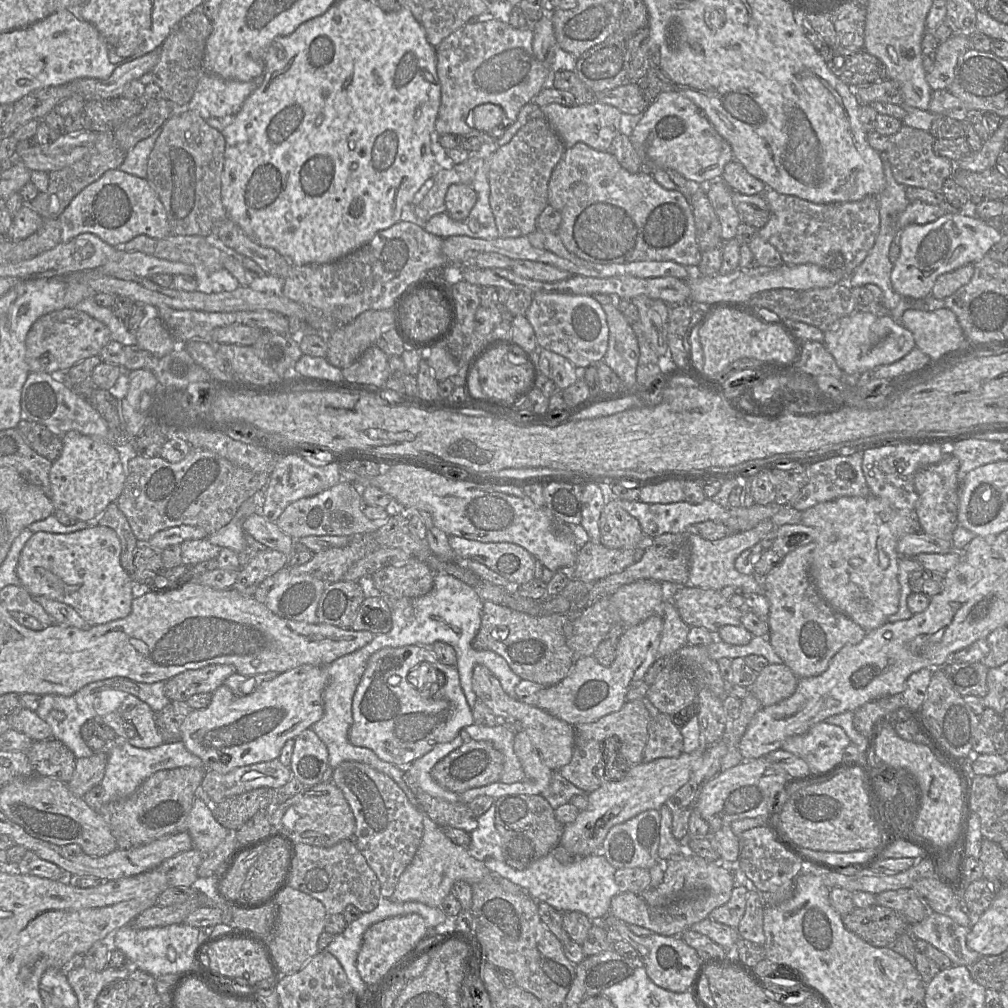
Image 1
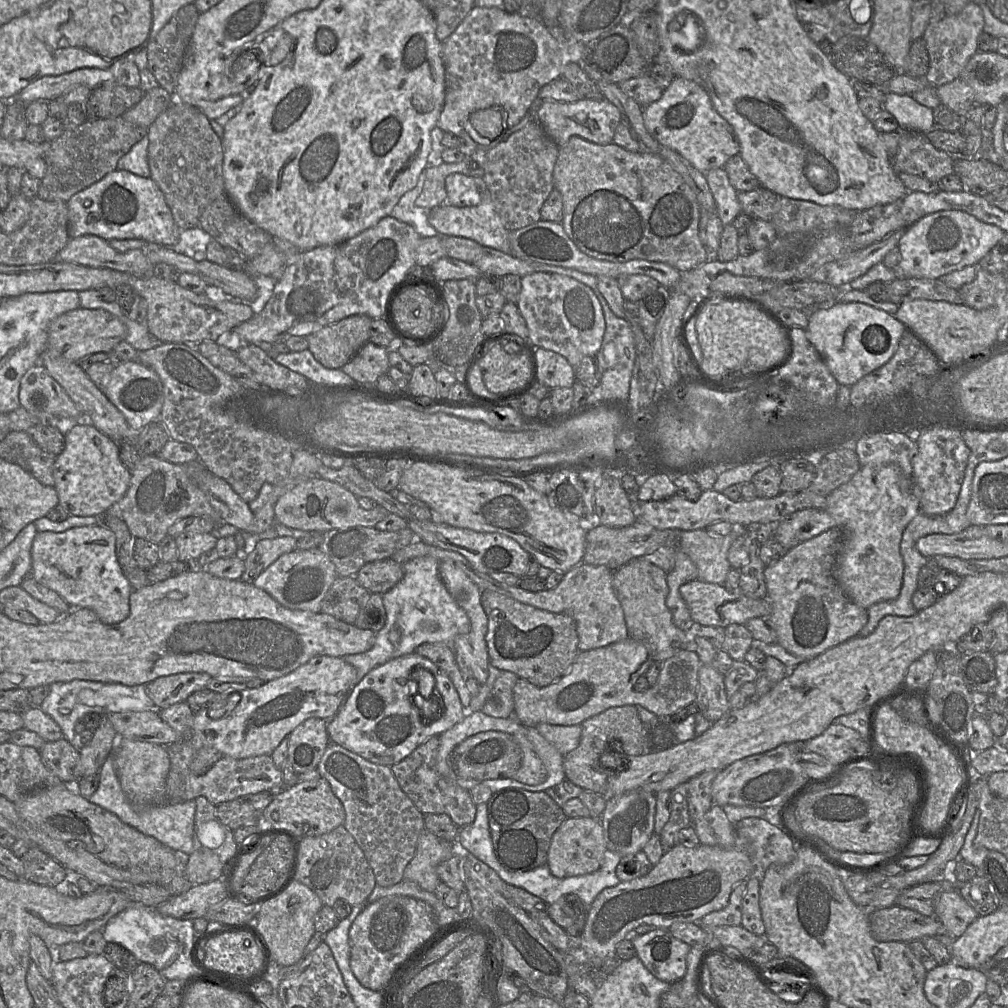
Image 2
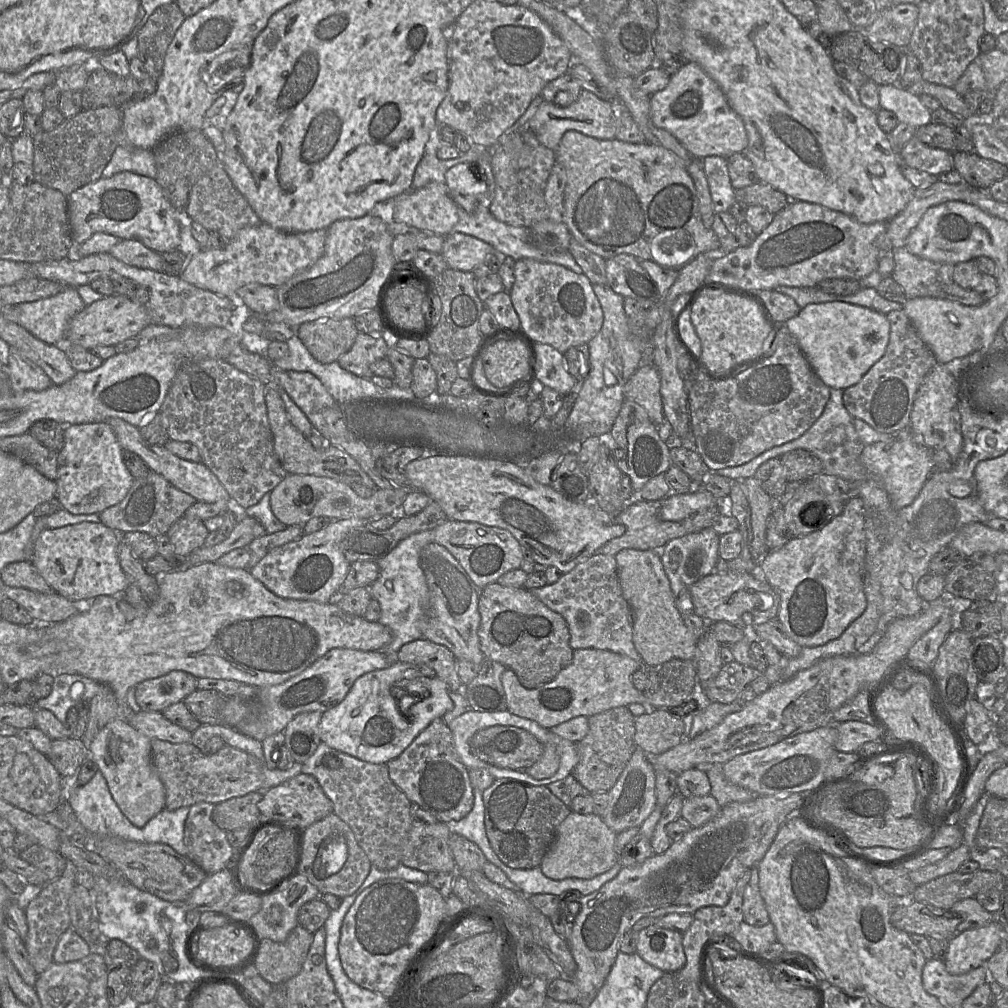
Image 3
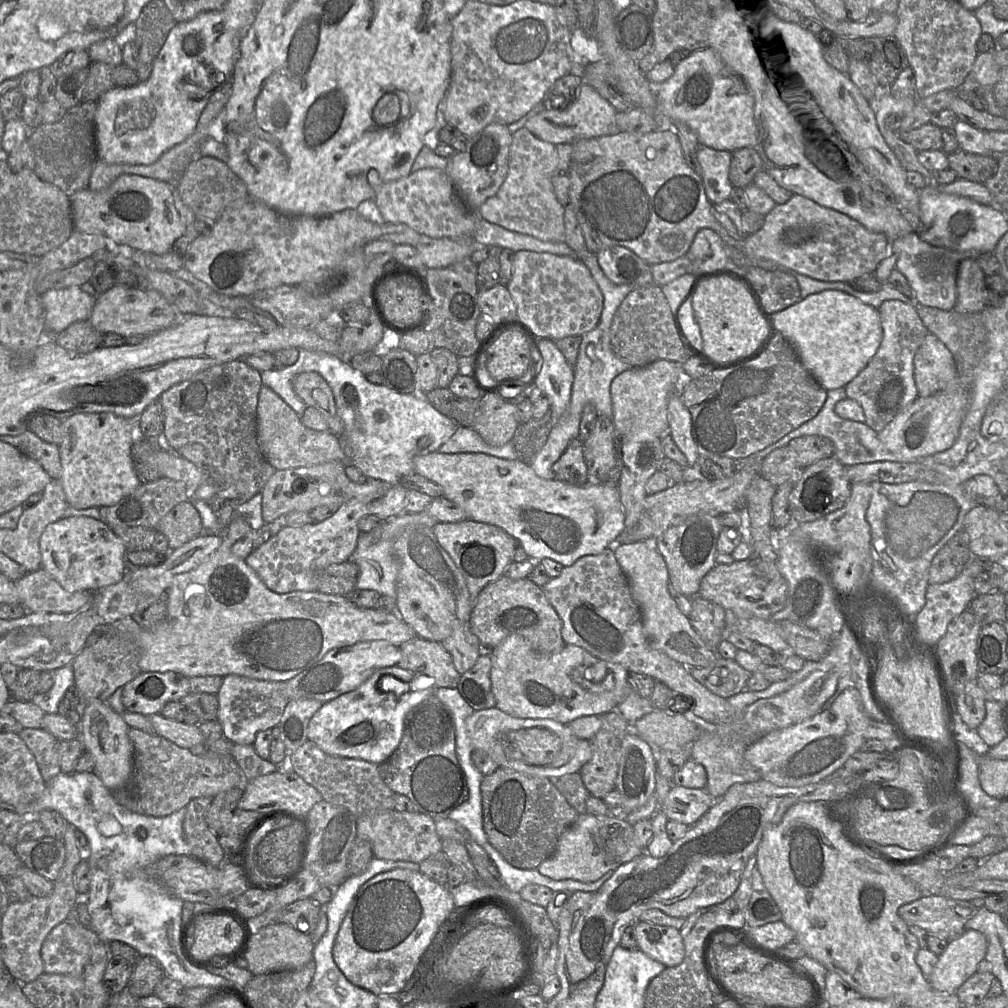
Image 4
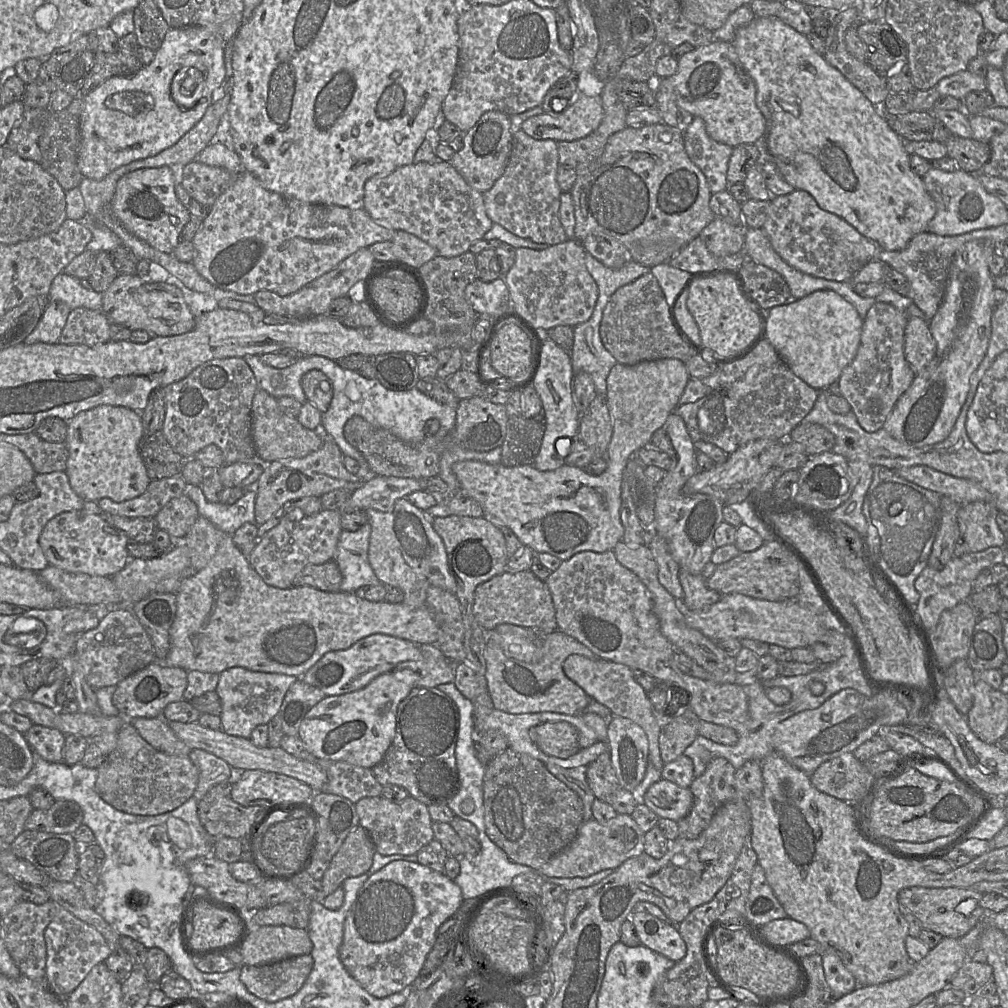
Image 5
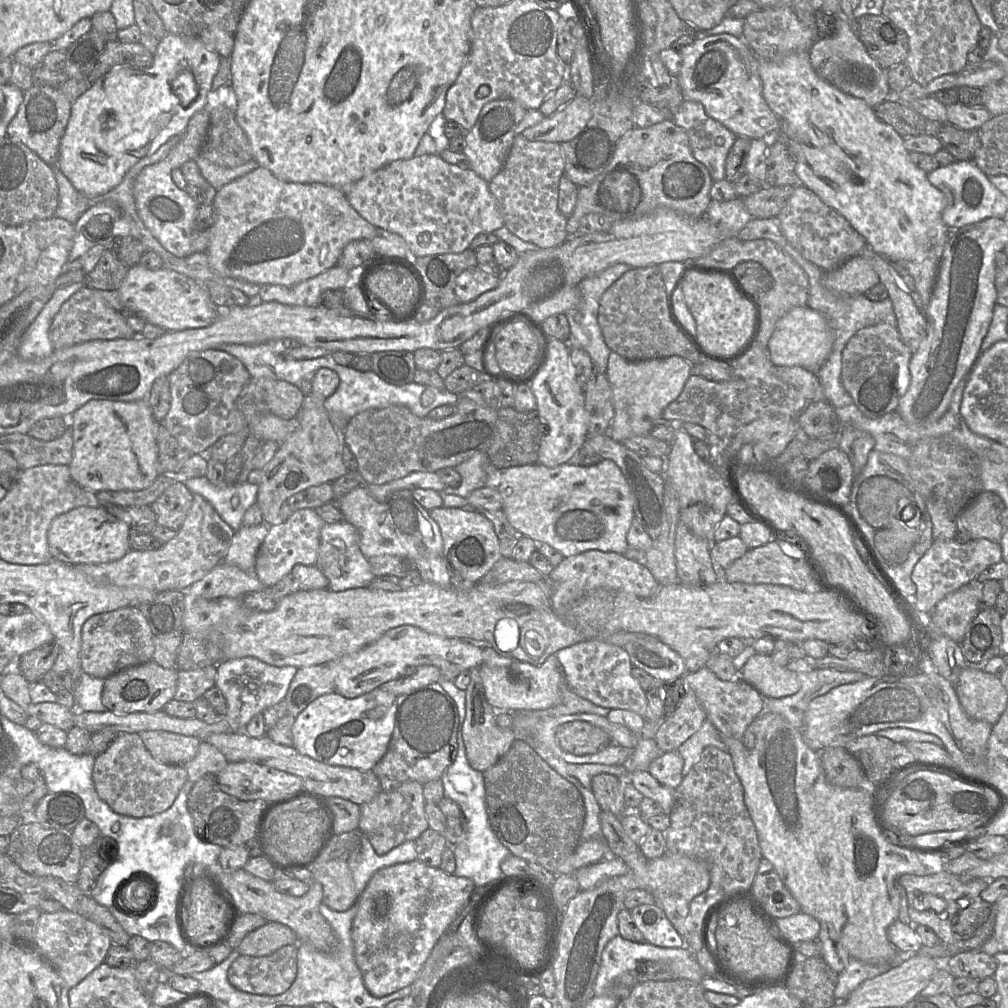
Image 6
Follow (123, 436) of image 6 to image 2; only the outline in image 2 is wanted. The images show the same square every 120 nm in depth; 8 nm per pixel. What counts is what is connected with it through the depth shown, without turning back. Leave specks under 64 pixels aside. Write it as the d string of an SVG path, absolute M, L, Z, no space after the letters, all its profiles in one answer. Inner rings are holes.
M87 420L70 425L65 434L65 447L56 457L53 476L60 505L72 516L103 516L126 494L131 471L122 463L117 443Z

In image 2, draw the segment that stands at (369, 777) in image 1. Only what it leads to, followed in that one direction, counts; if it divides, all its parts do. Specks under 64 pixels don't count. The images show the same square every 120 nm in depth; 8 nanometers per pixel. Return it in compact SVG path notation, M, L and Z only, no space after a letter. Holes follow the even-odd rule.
M329 743L316 769L326 779L345 810L343 826L370 864L377 885L390 887L403 880L424 828L422 814L401 789L391 767L375 764L337 744Z

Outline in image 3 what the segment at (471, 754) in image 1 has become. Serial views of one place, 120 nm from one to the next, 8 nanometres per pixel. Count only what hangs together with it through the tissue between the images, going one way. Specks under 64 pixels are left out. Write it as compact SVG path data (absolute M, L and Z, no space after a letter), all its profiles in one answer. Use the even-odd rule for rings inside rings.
M492 726L475 733L470 746L478 757L494 766L523 771L538 762L544 753L543 744L530 732L514 726Z

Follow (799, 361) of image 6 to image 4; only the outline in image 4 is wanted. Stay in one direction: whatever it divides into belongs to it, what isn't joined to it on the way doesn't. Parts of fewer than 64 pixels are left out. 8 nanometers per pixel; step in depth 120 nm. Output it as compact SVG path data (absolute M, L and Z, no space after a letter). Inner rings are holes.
M836 290L811 294L786 309L772 314L772 318L776 331L789 342L802 365L825 390L844 388L867 365L882 340L880 318L876 308Z

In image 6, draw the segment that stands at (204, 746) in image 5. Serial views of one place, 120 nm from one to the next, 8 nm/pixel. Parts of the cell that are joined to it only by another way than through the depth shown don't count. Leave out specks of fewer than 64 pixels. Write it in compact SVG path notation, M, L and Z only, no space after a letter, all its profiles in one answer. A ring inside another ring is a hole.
M245 732L212 734L205 739L221 752L229 762L253 762L298 776L305 792L320 797L341 797L358 805L369 802L381 792L380 779L373 771L332 766L298 752L294 747L283 746L268 736L253 738Z

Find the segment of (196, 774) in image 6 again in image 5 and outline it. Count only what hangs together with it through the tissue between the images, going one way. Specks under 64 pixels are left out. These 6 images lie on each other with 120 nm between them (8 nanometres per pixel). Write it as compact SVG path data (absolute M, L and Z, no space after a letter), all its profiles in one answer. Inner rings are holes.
M193 749L188 755L199 772L194 798L197 803L215 785L234 777L232 768L222 759L201 749Z

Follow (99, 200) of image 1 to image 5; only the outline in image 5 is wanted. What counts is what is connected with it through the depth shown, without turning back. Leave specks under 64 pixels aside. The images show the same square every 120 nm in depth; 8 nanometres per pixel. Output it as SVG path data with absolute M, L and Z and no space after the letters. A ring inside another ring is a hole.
M169 166L139 169L122 176L112 199L112 211L130 233L153 248L172 254L181 232L190 220L190 212L175 193L175 170Z

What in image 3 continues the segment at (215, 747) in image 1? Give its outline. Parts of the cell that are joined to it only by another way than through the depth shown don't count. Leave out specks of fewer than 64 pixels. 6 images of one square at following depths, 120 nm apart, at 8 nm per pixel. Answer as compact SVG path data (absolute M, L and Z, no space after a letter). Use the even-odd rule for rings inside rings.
M331 649L303 672L284 683L257 688L255 697L236 694L225 696L220 709L220 723L262 741L268 736L283 732L287 724L300 713L324 713L336 706L346 697L358 678L374 670L388 668L394 660L395 657L382 651Z

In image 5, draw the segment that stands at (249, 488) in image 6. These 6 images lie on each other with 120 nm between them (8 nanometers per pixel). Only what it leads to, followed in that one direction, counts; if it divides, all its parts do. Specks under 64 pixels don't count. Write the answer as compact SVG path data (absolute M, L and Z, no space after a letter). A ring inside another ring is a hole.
M187 485L186 495L196 504L201 516L227 535L233 535L245 523L255 523L255 490L248 489L232 505L209 502L200 486Z

